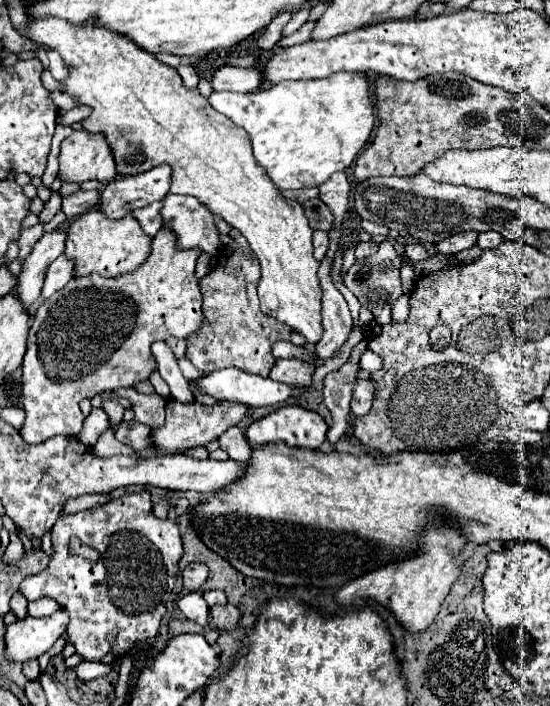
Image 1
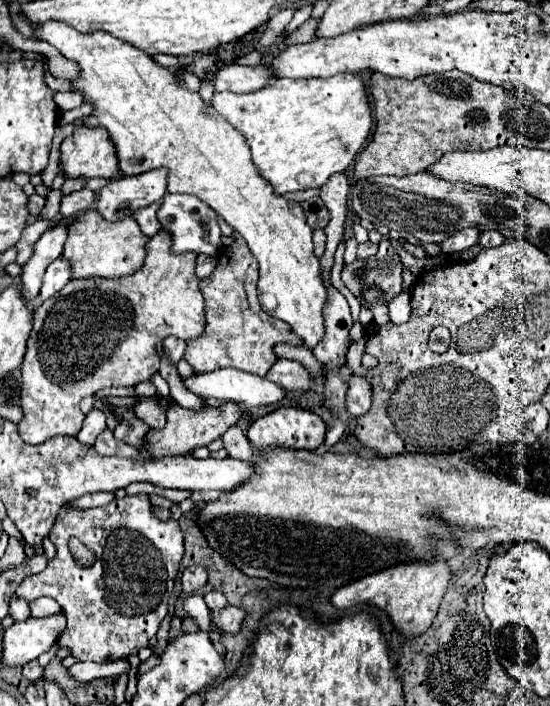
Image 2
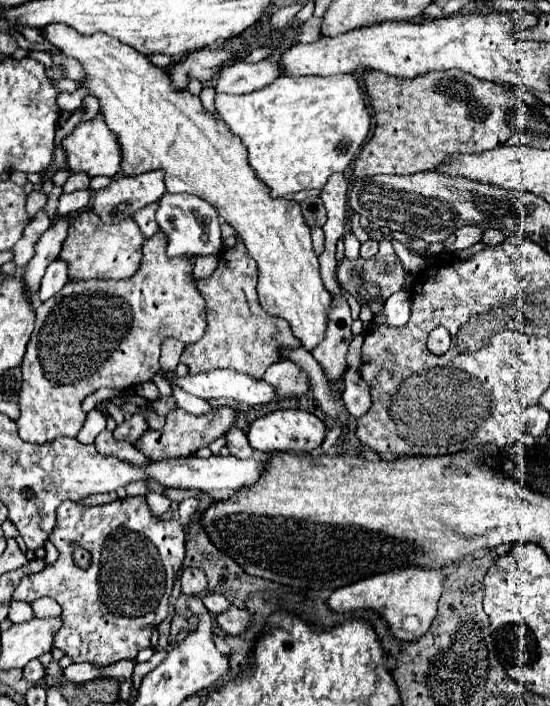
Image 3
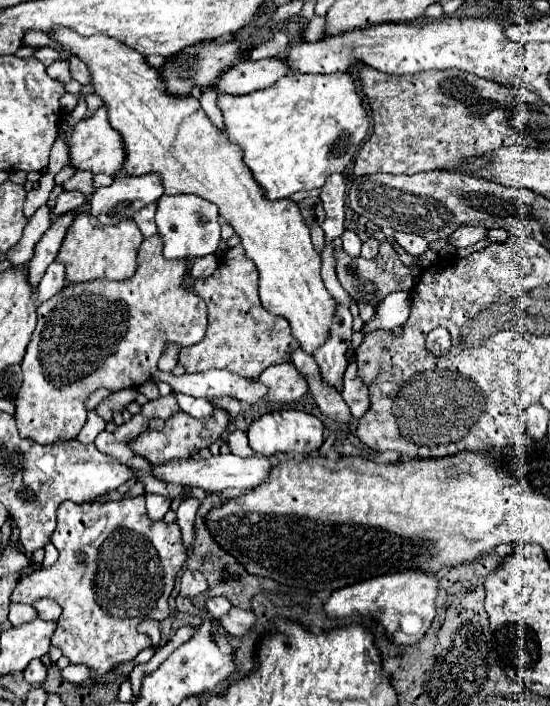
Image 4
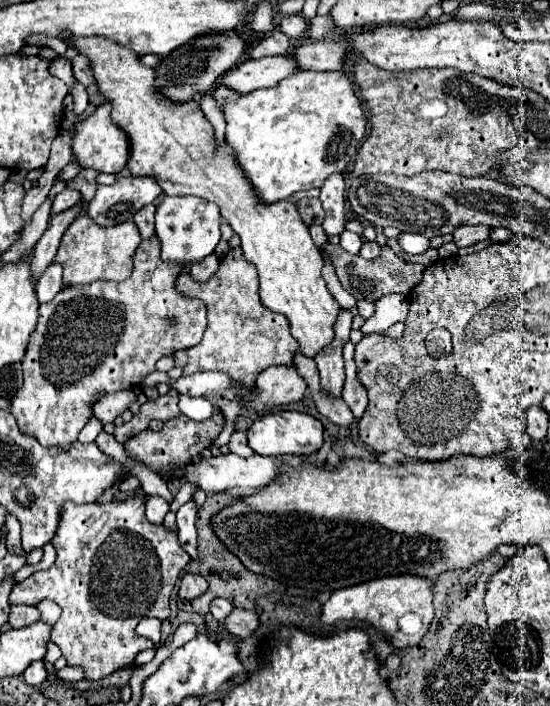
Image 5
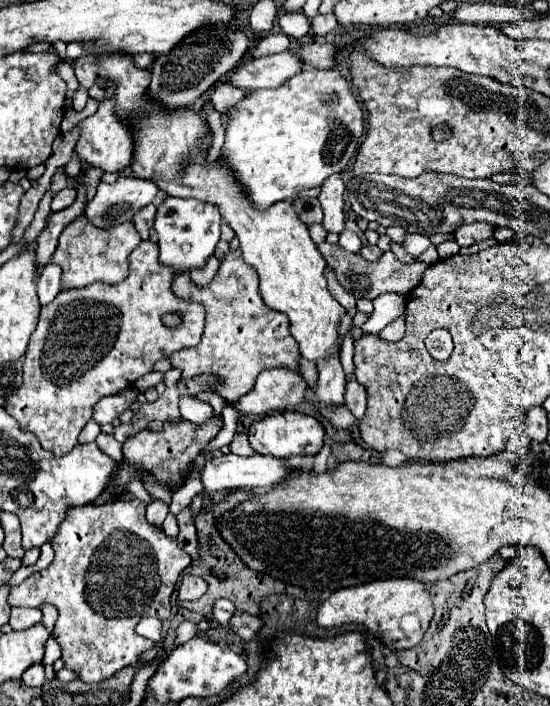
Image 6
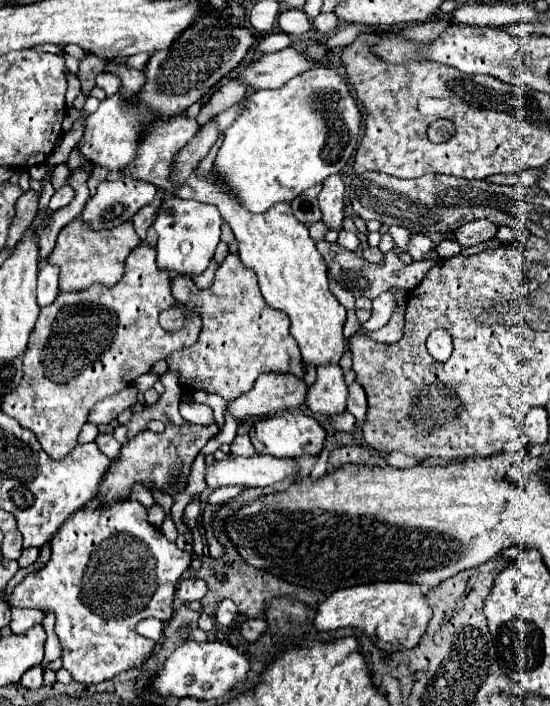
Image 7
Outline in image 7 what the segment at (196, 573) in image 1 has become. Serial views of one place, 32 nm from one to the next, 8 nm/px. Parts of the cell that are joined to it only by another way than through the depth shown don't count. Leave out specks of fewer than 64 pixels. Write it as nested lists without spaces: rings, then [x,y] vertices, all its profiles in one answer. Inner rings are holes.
[[[184,578],[178,584],[178,598],[184,602],[194,602],[194,600],[202,600],[206,594],[206,584],[198,578]]]

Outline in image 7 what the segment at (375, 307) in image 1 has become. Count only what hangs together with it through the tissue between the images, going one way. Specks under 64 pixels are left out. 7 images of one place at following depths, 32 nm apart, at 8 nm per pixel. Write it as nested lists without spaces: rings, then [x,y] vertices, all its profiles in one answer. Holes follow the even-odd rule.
[[[326,240],[318,242],[316,244],[318,252],[322,254],[326,266],[328,266],[328,274],[346,290],[350,290],[354,296],[366,296],[366,298],[376,298],[378,294],[382,292],[388,292],[390,288],[398,286],[398,288],[404,288],[404,290],[412,290],[416,288],[416,284],[420,284],[422,276],[435,265],[442,264],[444,258],[438,257],[435,260],[423,260],[419,262],[413,262],[410,265],[404,266],[398,258],[398,254],[394,250],[386,252],[386,258],[384,258],[384,264],[378,264],[378,266],[362,266],[362,268],[344,268],[344,248],[338,246],[338,244],[330,244]]]

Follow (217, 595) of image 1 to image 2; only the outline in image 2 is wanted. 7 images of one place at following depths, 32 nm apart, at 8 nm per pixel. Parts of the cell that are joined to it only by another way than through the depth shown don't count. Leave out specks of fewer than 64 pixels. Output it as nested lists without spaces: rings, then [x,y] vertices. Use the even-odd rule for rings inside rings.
[[[208,592],[208,594],[204,594],[204,602],[206,602],[206,606],[208,606],[212,612],[222,610],[222,608],[228,606],[228,600],[226,600],[226,596],[224,596],[222,592]]]

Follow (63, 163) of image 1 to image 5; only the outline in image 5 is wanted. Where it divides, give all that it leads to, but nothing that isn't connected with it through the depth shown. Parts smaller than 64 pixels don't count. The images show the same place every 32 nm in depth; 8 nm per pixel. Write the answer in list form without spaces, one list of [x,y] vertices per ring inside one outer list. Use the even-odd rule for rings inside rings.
[[[104,102],[96,108],[96,112],[92,116],[88,116],[86,120],[78,122],[74,132],[74,144],[72,144],[72,152],[78,158],[78,164],[82,168],[94,168],[98,172],[114,172],[118,174],[126,164],[128,164],[128,156],[130,156],[130,142],[128,136],[122,128],[118,128],[118,124],[112,122],[112,104]]]

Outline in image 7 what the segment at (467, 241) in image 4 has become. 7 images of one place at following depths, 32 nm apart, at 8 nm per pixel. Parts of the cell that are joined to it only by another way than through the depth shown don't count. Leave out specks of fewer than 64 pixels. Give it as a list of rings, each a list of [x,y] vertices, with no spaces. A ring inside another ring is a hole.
[[[480,218],[480,220],[472,220],[460,226],[456,230],[456,240],[460,246],[476,246],[480,242],[492,240],[496,236],[496,230],[498,228],[492,222],[488,222],[486,218]]]

